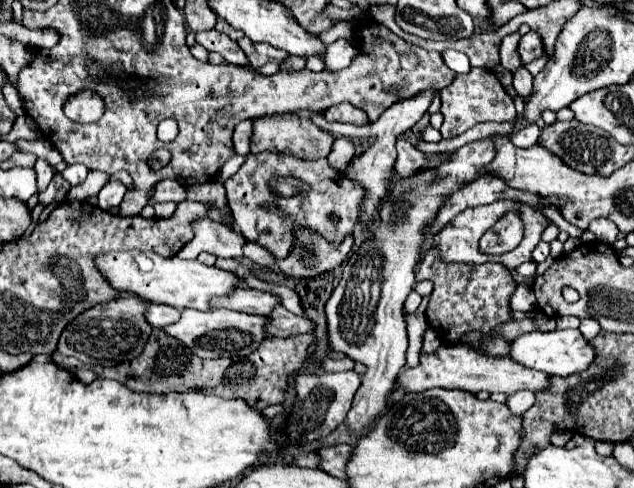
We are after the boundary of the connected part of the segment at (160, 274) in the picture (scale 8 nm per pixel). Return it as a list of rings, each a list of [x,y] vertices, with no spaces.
[[[113,251],[99,255],[95,259],[99,271],[109,279],[109,283],[117,291],[137,293],[139,297],[151,301],[151,303],[165,303],[177,309],[201,309],[211,311],[211,299],[213,297],[227,297],[233,291],[241,287],[241,277],[235,271],[225,271],[219,267],[203,265],[197,259],[185,261],[179,257],[161,257],[151,251],[139,253],[139,251]]]

